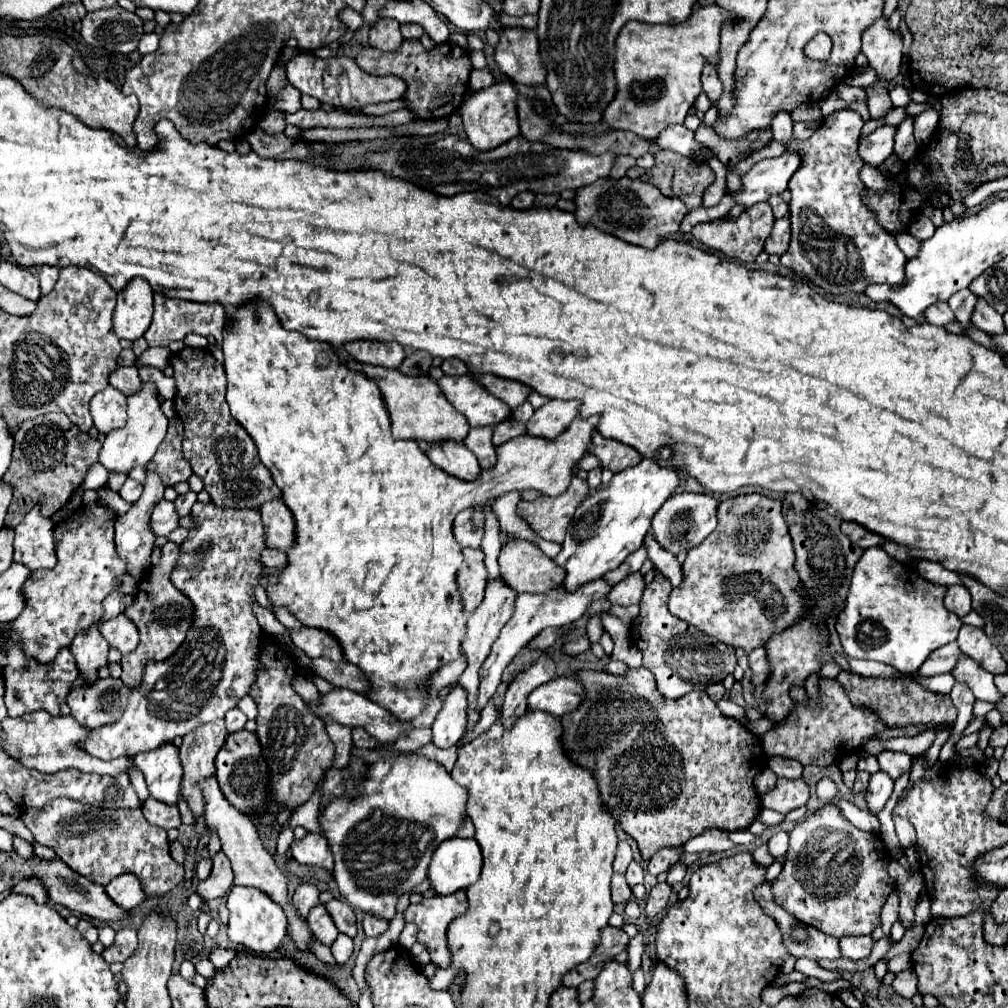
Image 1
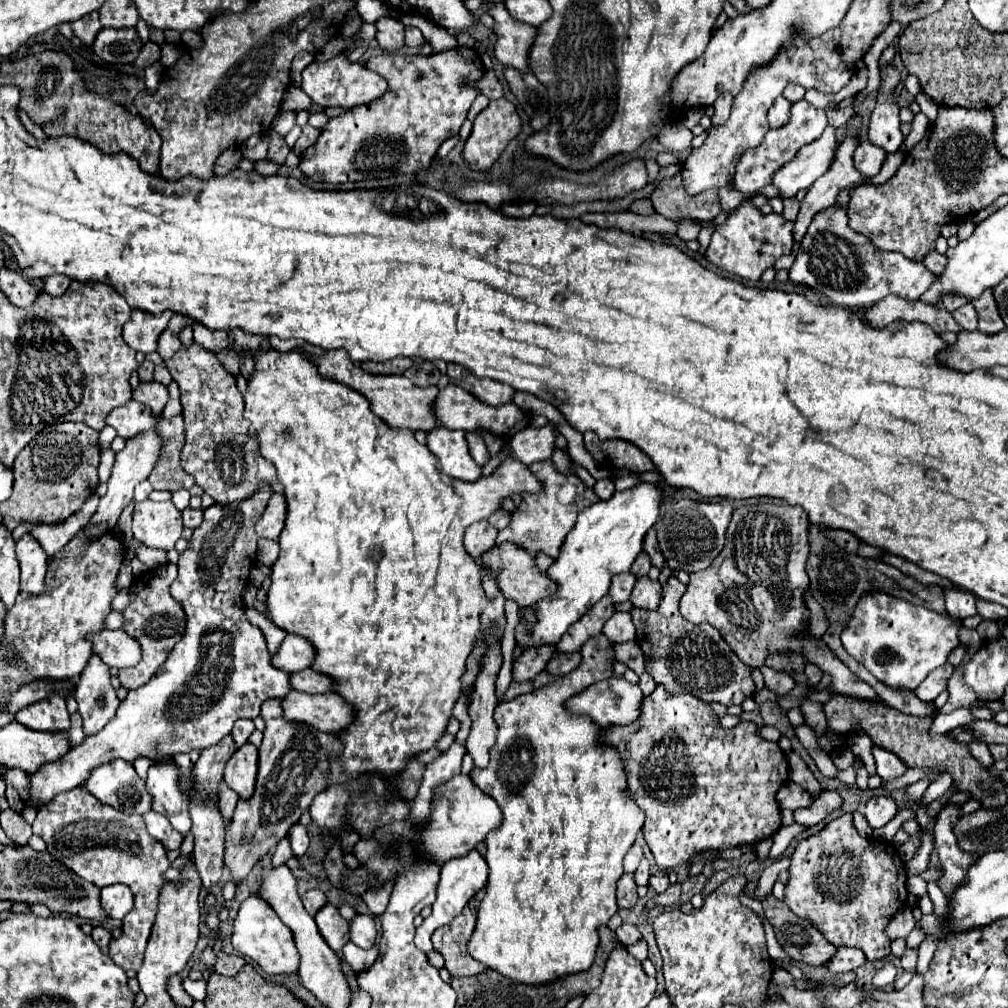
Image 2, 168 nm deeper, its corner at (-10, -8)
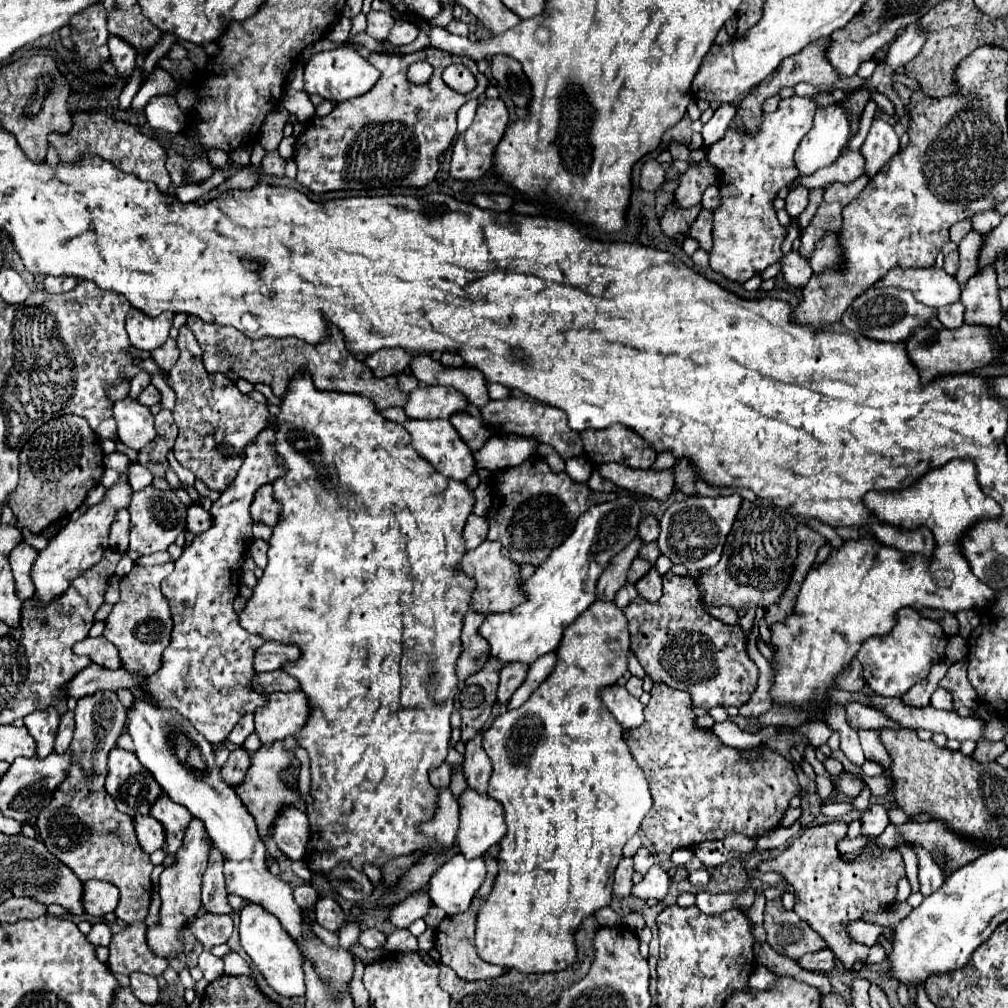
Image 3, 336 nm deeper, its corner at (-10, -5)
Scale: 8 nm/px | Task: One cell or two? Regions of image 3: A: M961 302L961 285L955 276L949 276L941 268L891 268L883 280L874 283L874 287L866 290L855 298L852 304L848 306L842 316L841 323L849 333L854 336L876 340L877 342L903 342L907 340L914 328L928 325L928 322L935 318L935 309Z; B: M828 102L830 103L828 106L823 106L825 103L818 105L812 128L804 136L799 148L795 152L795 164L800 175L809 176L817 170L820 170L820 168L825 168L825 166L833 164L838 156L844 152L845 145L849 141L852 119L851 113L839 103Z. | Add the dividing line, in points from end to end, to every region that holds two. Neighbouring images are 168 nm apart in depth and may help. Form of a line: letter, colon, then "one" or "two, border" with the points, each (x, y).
A: two, border (872, 287), (901, 287), (908, 290), (921, 303), (934, 309)
B: one

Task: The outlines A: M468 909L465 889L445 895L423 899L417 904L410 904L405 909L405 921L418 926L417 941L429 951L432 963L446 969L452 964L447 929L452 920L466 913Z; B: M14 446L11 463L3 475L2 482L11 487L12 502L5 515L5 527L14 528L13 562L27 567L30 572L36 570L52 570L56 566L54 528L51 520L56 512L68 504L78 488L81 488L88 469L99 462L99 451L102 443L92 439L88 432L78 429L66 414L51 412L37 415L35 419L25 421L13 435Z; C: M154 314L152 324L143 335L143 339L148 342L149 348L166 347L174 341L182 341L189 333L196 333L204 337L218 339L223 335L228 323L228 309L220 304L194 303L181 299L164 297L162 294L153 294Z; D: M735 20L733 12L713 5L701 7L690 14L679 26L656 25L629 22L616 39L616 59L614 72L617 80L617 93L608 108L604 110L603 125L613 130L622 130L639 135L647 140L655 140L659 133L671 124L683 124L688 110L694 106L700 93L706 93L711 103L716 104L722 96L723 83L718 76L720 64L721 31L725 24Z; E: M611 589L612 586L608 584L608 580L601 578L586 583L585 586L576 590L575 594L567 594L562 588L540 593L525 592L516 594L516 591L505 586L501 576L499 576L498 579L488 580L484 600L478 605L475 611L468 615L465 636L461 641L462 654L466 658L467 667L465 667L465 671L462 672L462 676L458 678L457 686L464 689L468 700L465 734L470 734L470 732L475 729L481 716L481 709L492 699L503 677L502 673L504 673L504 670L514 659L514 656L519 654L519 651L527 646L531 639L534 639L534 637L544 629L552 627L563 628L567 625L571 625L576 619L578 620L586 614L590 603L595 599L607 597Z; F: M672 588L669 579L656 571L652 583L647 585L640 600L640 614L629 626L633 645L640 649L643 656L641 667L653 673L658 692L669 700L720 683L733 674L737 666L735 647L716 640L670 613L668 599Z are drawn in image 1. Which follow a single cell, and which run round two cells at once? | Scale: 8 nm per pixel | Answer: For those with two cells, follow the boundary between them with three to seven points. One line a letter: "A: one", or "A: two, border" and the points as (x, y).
A: one
B: two, border (50, 518), (41, 513), (39, 505), (35, 505), (15, 528)
C: one
D: two, border (716, 68), (708, 64), (702, 70), (700, 81), (703, 92)
E: two, border (517, 594), (512, 600), (511, 617), (491, 644), (479, 671), (476, 701), (480, 710)
F: one

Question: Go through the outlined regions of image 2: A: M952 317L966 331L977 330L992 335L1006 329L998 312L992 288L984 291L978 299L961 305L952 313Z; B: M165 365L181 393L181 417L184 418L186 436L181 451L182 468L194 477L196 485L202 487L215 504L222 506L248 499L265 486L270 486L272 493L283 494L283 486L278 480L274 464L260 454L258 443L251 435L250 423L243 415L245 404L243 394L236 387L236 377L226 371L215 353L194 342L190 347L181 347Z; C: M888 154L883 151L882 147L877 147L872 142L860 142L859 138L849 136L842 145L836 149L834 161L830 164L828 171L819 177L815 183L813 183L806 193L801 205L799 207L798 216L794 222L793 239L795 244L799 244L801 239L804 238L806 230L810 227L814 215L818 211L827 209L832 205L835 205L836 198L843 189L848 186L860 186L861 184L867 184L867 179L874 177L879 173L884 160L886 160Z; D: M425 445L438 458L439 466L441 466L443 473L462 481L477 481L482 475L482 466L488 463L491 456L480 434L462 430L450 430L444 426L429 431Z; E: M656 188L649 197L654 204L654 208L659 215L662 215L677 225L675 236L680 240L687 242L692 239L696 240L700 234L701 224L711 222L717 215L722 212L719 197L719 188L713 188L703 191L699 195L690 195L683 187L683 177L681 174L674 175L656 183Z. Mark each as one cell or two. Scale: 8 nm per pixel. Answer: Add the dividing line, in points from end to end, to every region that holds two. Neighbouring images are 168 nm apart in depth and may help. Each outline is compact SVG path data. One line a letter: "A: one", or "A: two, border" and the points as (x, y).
A: two, border (971, 302), (977, 315), (977, 329)
B: one
C: two, border (861, 142), (853, 150), (852, 162), (868, 178)
D: two, border (466, 432), (465, 439), (469, 454), (481, 466)
E: two, border (675, 222), (679, 218), (690, 217), (701, 223)

